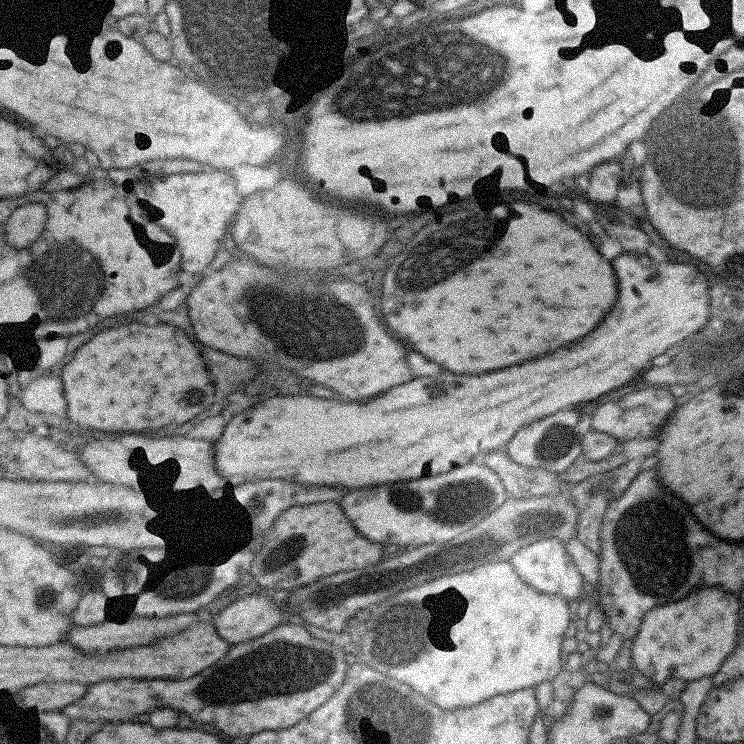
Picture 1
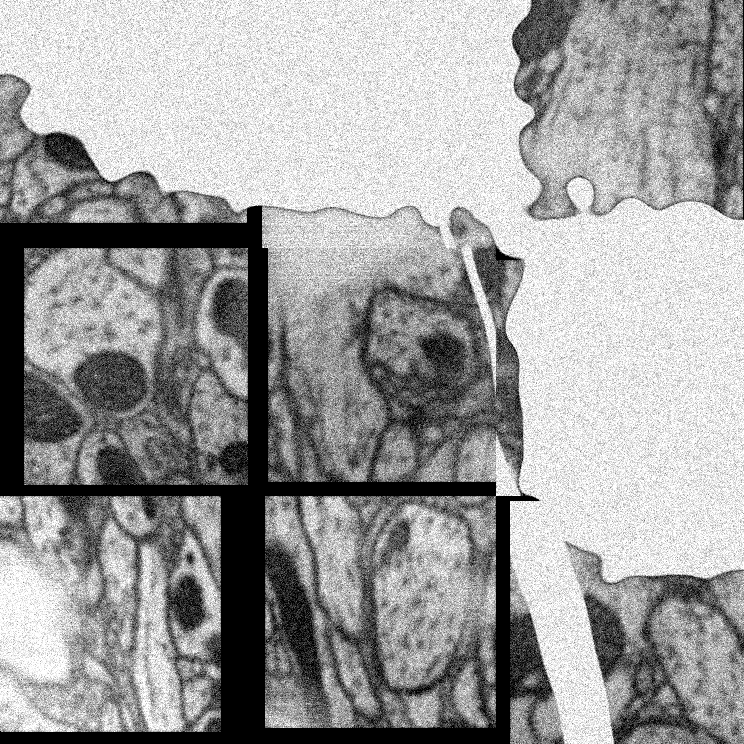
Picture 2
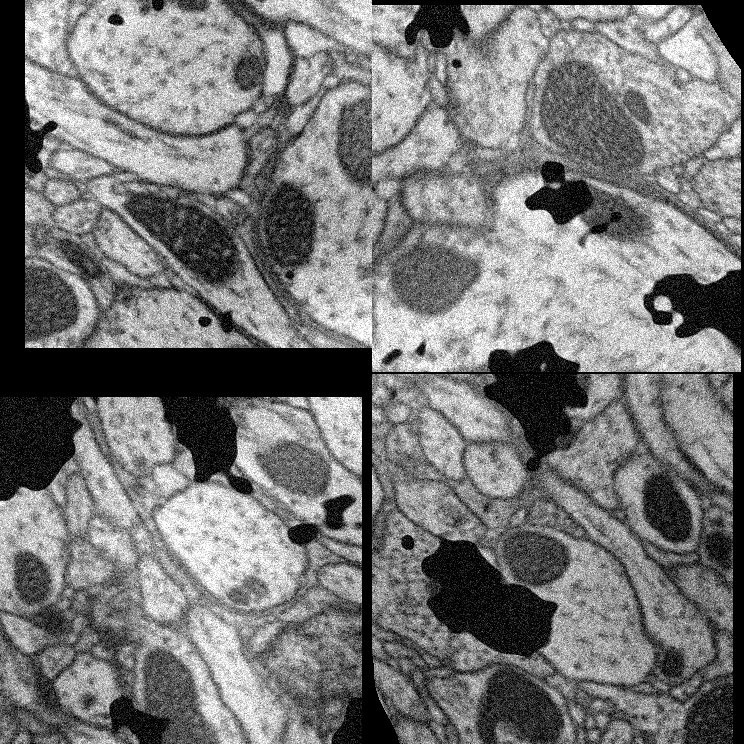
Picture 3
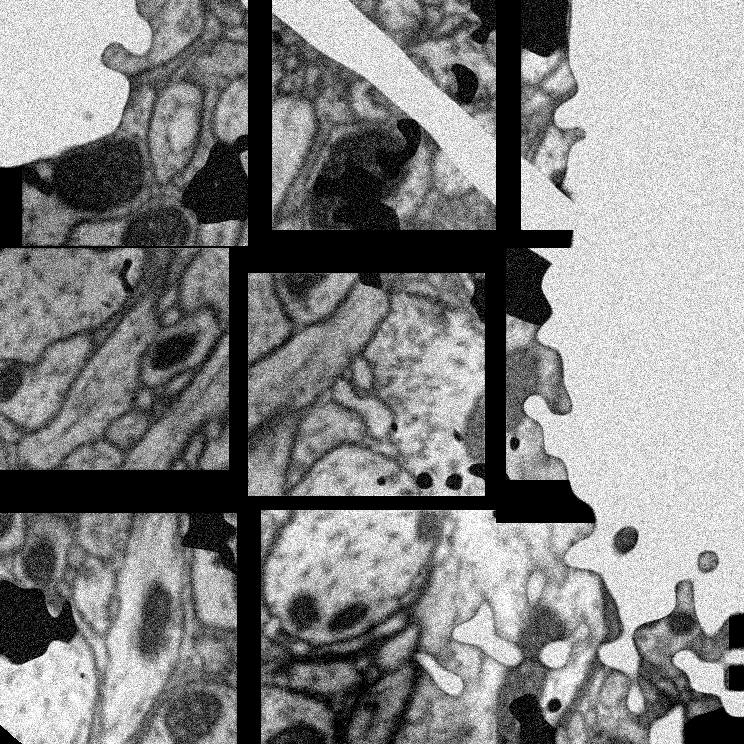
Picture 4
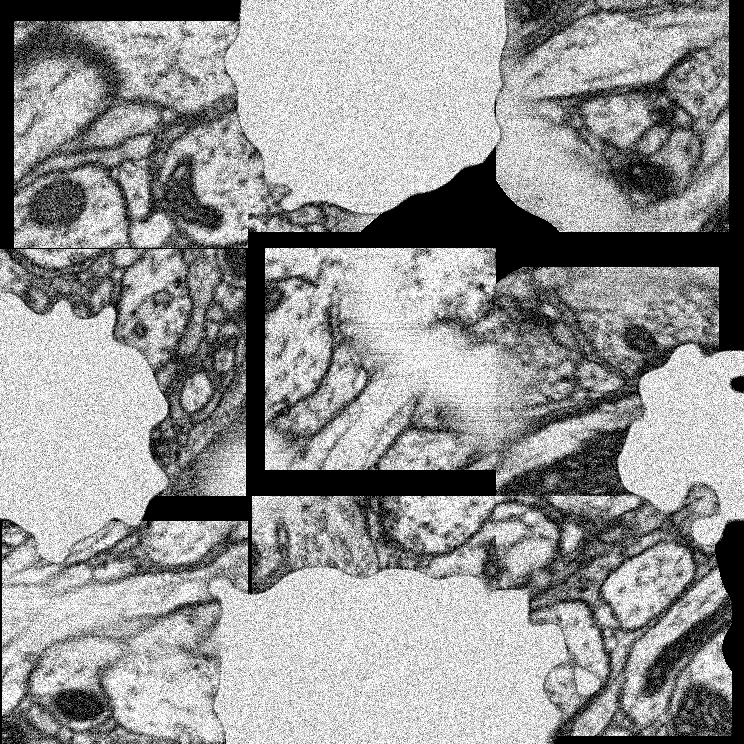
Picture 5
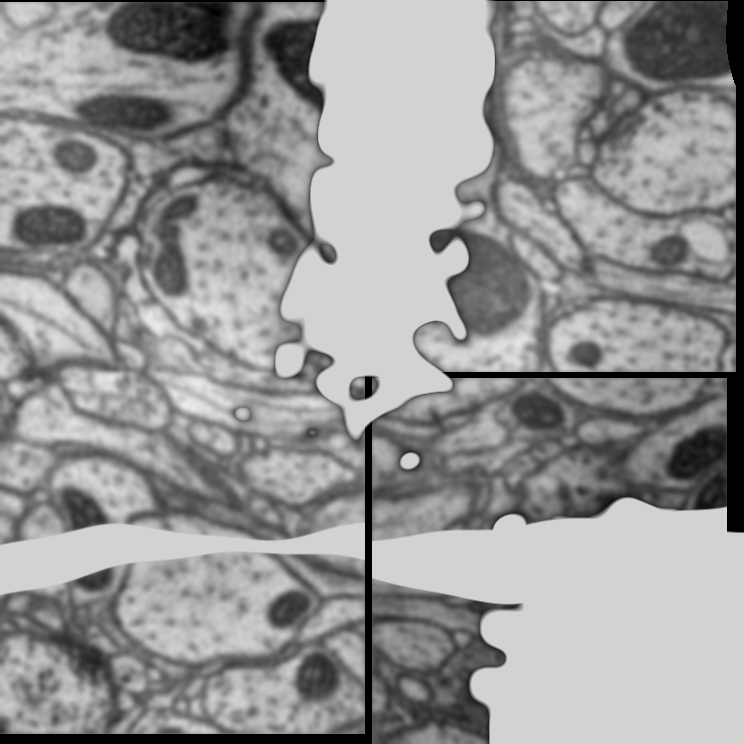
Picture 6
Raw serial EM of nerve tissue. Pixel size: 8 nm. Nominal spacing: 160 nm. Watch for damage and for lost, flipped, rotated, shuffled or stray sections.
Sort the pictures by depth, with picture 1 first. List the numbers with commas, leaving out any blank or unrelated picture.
1, 2, 3, 4, 5, 6

